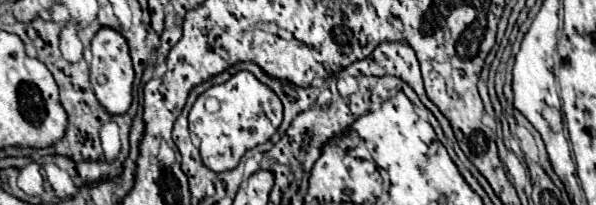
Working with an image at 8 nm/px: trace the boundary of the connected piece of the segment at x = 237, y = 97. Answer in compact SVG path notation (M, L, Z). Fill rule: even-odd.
M238 72L228 82L208 88L198 96L196 104L190 110L190 132L200 138L200 156L202 162L212 172L234 170L240 158L258 144L264 144L282 124L282 102L278 96L258 82L250 72ZM208 100L218 100L218 108L210 110Z

